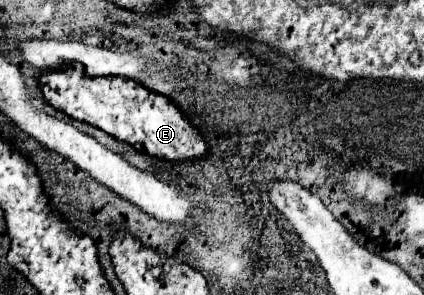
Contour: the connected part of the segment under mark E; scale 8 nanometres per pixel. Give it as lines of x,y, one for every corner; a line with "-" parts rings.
75,64
71,70
65,68
65,72
43,72
39,82
49,106
73,120
101,128
139,152
165,160
189,160
201,158
207,150
203,136
189,124
189,120
185,120
177,106
173,106
165,96
151,92
133,80
125,80
121,76
91,78
81,72
81,64

